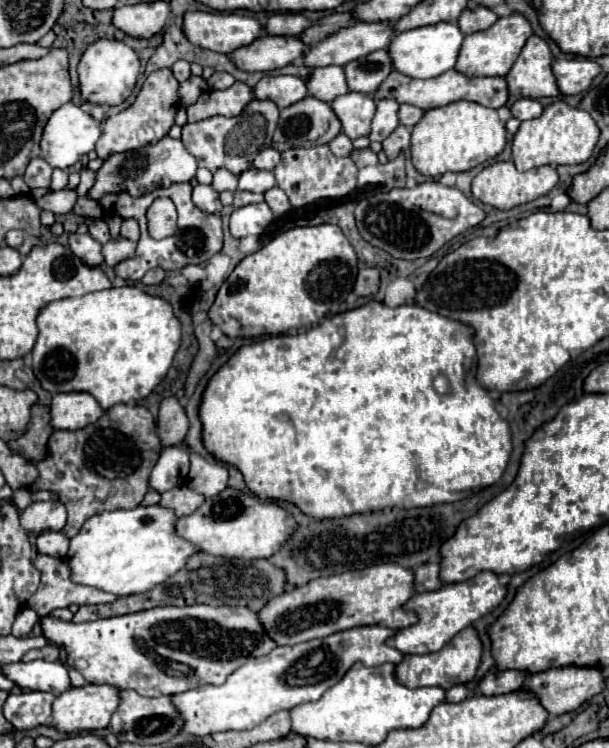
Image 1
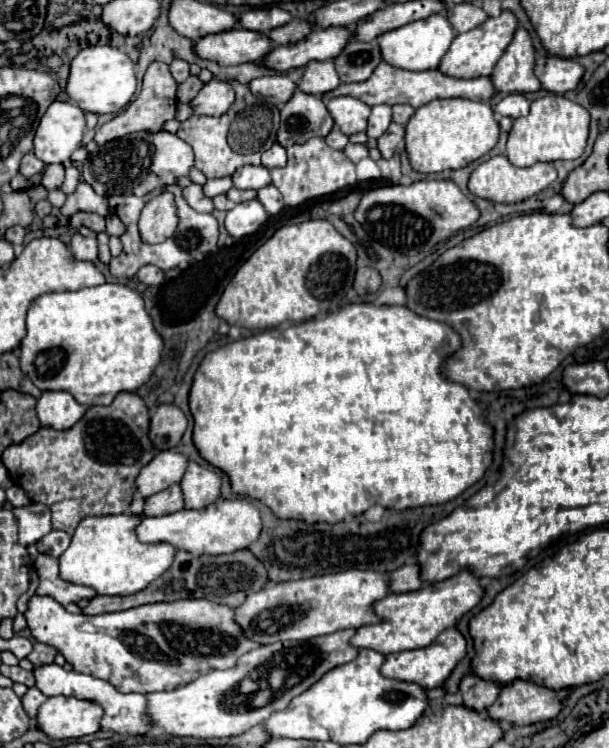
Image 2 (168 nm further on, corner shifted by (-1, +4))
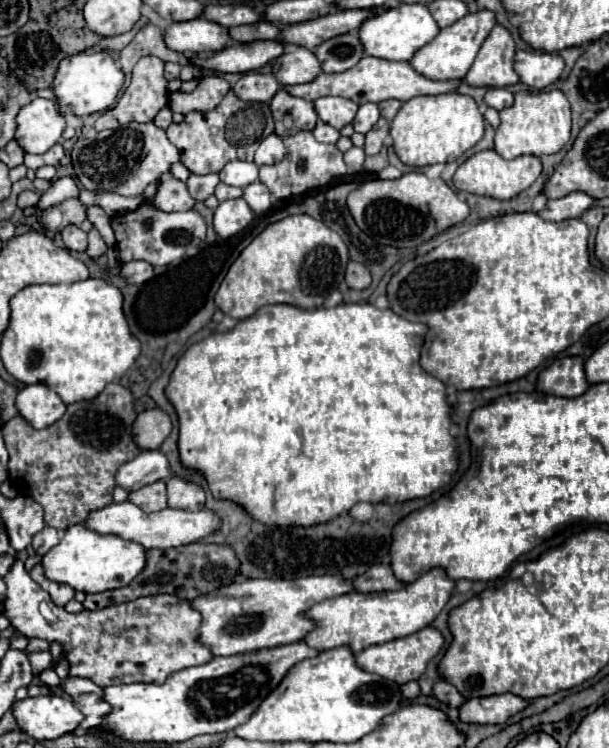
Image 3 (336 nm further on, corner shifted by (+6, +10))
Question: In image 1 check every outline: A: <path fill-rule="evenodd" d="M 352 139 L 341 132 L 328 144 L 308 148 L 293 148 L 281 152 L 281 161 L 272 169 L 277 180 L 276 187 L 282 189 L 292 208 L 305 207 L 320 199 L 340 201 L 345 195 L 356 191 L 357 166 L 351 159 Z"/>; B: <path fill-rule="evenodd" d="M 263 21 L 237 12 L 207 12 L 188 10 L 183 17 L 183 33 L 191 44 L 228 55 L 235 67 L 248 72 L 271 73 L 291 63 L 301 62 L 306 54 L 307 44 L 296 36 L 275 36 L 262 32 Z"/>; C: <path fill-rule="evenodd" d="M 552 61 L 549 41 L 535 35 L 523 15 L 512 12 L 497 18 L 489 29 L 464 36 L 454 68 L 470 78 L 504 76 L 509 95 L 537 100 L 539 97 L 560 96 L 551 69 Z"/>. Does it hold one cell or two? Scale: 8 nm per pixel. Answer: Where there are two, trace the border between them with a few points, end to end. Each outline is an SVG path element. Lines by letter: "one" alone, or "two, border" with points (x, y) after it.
A: two, border (328, 144), (328, 148), (335, 155), (350, 156)
B: two, border (263, 33), (248, 45), (239, 46), (227, 54)
C: two, border (533, 33), (526, 40), (518, 56), (504, 76)

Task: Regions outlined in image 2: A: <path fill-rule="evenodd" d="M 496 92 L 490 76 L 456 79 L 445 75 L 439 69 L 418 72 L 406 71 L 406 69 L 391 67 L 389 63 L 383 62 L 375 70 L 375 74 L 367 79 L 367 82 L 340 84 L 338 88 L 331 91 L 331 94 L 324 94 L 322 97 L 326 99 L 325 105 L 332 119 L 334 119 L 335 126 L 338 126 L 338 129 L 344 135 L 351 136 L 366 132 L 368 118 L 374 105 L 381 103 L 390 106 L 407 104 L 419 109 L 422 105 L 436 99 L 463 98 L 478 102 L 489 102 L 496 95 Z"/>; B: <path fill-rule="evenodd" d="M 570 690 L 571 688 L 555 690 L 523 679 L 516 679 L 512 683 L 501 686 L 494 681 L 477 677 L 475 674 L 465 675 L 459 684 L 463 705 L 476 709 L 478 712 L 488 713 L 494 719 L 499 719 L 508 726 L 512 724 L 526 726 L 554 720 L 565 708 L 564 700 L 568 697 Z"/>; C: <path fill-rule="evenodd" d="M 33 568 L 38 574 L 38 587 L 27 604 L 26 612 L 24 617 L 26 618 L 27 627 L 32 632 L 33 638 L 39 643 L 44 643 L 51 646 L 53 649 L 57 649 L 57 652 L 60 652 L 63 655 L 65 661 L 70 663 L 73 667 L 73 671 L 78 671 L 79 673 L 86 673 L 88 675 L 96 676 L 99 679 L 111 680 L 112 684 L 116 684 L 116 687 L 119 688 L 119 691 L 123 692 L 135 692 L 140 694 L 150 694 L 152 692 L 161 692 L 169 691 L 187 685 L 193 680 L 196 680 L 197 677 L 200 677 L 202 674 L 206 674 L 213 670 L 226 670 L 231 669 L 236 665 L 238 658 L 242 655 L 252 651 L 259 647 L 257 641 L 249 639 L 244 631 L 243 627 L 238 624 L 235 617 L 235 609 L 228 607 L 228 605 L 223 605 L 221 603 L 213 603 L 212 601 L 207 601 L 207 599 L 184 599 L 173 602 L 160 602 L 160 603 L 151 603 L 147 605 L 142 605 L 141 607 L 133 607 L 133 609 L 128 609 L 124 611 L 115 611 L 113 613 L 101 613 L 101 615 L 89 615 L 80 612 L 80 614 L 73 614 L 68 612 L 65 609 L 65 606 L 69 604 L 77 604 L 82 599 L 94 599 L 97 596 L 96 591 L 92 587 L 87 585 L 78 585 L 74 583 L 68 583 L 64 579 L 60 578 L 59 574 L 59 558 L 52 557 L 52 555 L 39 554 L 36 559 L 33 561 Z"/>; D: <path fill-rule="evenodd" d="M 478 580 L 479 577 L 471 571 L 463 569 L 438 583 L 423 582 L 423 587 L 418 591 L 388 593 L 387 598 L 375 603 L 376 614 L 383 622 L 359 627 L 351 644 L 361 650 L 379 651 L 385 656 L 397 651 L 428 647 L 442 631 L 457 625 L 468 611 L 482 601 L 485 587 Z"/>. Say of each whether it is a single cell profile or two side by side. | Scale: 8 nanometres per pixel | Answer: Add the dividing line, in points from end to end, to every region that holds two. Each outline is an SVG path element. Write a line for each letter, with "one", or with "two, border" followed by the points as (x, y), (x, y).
A: two, border (326, 99), (332, 96), (348, 94), (363, 100), (371, 107)
B: two, border (501, 686), (494, 702), (484, 711)
C: two, border (35, 595), (51, 596), (64, 606)
D: one

